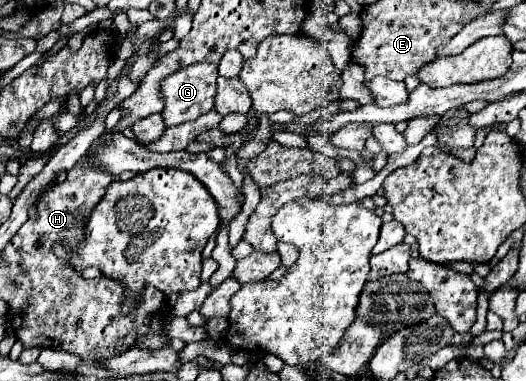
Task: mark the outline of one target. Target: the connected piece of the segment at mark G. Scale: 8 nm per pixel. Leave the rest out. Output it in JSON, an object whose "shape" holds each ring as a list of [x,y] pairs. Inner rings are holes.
{"shape":[[[192,64],[190,68],[178,70],[170,74],[162,82],[162,96],[166,102],[166,108],[162,110],[166,126],[178,126],[188,120],[196,120],[198,116],[210,112],[214,108],[216,98],[216,64]]]}

